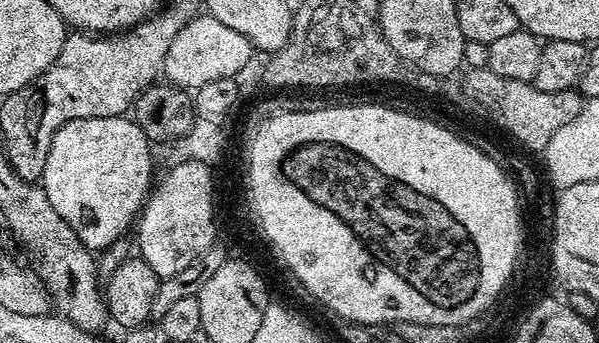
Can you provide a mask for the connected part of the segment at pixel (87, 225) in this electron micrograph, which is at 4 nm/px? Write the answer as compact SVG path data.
M129 116L71 120L55 132L39 182L47 192L47 200L51 200L51 208L71 224L71 232L79 236L88 250L104 252L113 243L122 241L125 229L132 227L141 214L151 190L149 177L153 174L153 154L149 149L149 138Z

